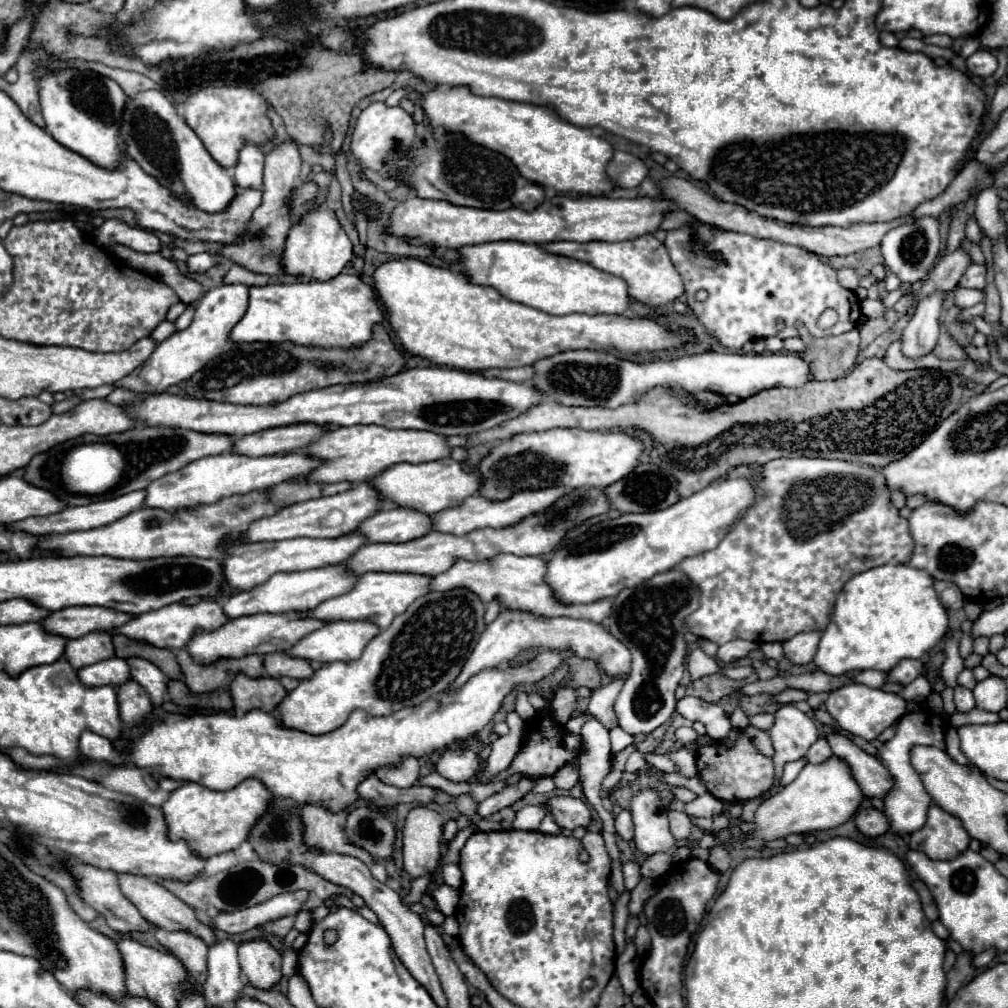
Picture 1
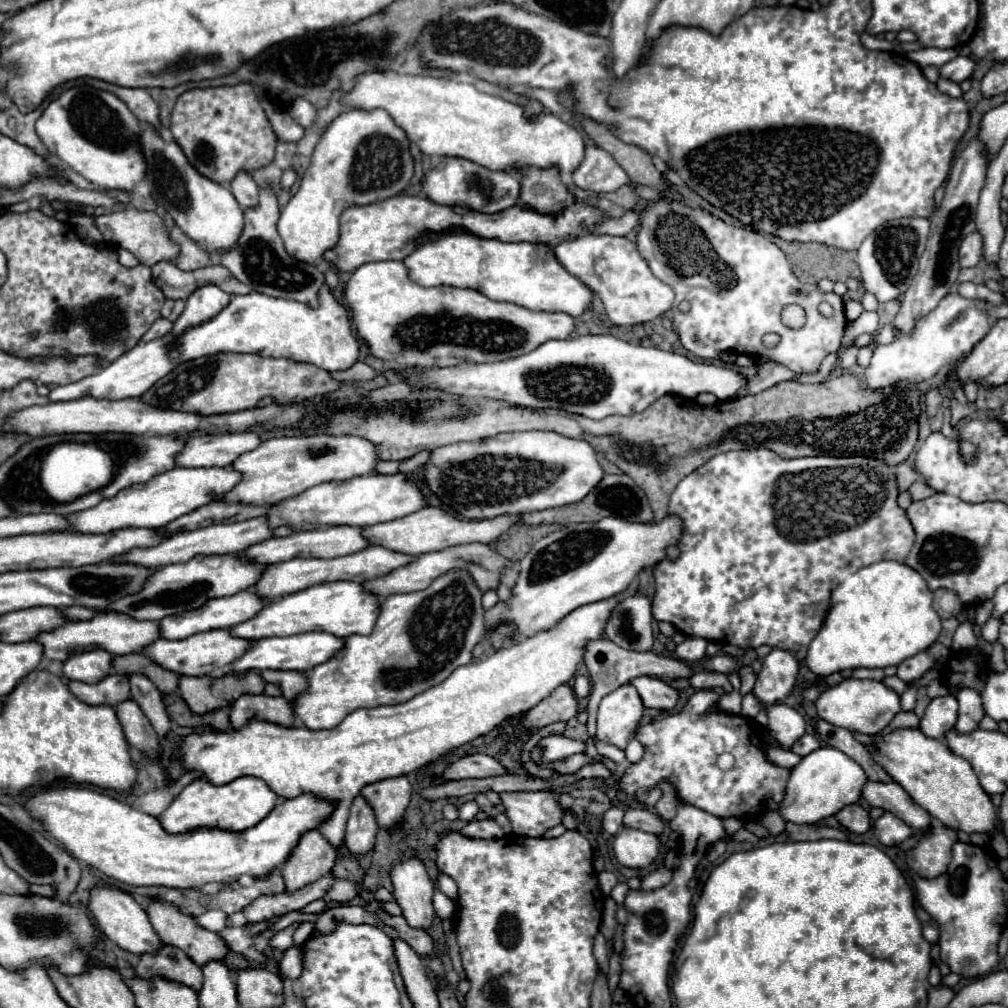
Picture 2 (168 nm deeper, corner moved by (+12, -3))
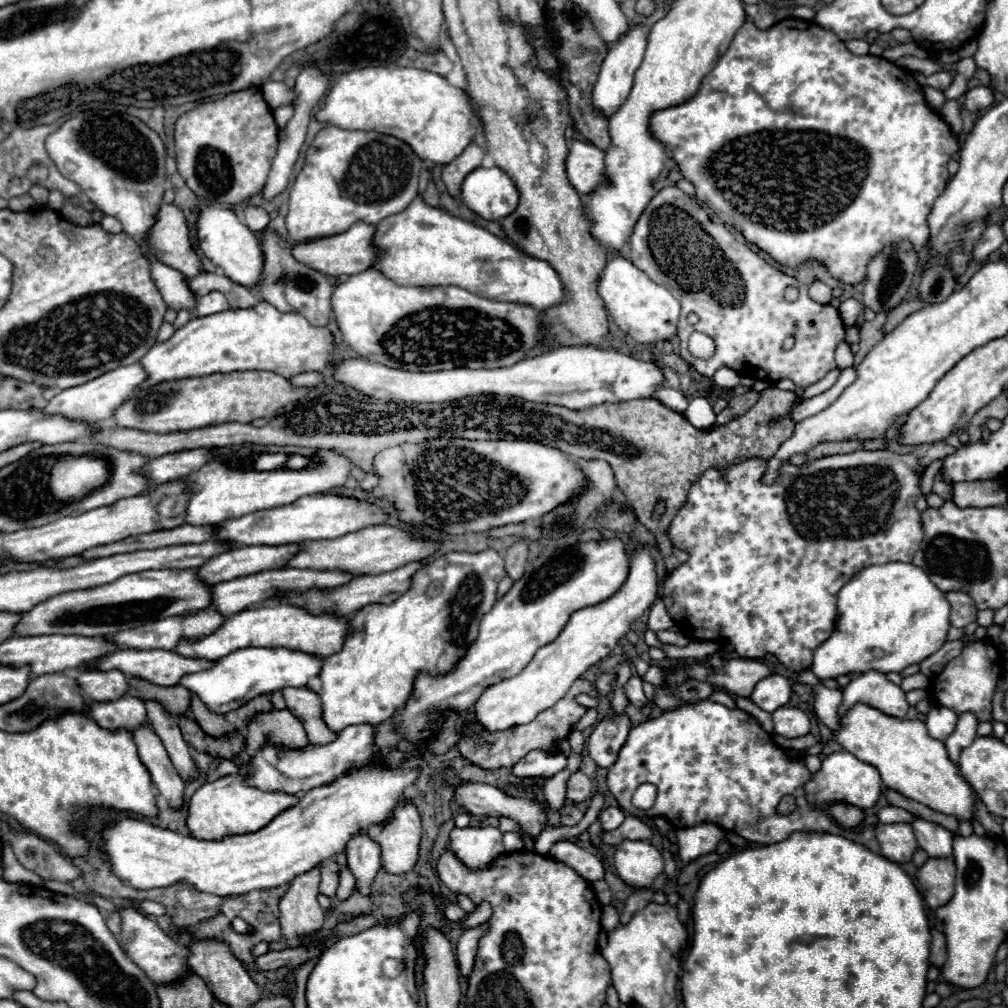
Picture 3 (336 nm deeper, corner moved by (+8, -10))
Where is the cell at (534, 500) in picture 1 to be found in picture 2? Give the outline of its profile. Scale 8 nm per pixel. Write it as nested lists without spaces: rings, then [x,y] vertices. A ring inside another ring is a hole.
[[[422,507],[406,517],[400,517],[400,519],[362,527],[362,537],[368,541],[370,547],[380,545],[384,549],[398,551],[404,555],[422,555],[422,553],[442,551],[442,549],[448,549],[454,545],[464,545],[464,543],[474,543],[474,541],[480,541],[480,543],[496,541],[516,523],[516,519],[518,519],[518,515],[502,515],[502,517],[484,519],[484,521],[468,521],[468,519],[454,517],[454,515],[450,515],[442,509],[436,509],[436,507]]]

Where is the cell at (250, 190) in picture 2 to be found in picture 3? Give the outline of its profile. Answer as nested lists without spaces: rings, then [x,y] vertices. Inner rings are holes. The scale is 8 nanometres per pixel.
[[[246,204],[244,212],[242,212],[242,220],[244,220],[244,224],[246,224],[252,232],[262,232],[262,230],[268,226],[270,216],[268,216],[268,212],[266,212],[264,208]]]

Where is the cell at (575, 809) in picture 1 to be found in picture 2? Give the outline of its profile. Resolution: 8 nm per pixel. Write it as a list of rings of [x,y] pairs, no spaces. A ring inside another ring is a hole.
[[[552,791],[498,793],[512,831],[522,837],[542,837],[546,829],[562,821],[562,807]]]

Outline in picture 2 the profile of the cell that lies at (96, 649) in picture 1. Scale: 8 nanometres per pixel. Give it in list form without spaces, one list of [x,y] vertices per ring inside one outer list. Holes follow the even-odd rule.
[[[96,649],[80,655],[72,655],[64,663],[64,675],[72,681],[102,681],[112,669],[112,655],[108,651]]]

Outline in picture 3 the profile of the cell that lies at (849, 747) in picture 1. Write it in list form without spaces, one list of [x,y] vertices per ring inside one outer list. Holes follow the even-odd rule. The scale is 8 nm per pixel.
[[[914,814],[914,820],[910,822],[910,826],[914,828],[914,836],[916,836],[920,848],[924,848],[932,858],[934,856],[952,858],[952,838],[954,838],[954,834],[950,830],[946,830],[940,824],[928,822],[928,820],[924,820],[916,814]]]

